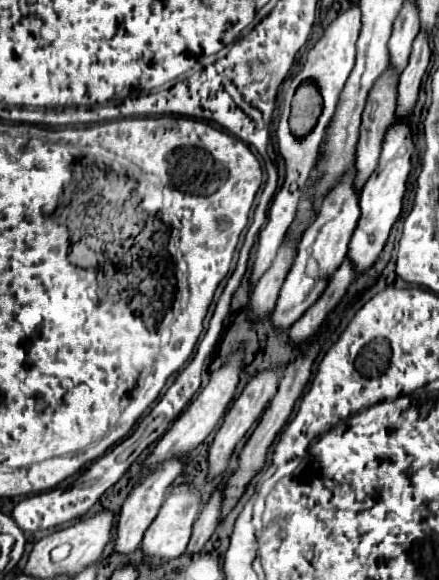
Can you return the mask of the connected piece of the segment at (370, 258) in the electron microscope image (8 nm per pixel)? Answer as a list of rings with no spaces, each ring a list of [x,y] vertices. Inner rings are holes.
[[[393,126],[389,128],[389,134],[383,142],[383,152],[381,152],[381,162],[369,182],[363,186],[359,194],[359,208],[361,216],[357,222],[357,228],[351,236],[349,242],[349,260],[353,262],[353,270],[357,274],[367,272],[379,258],[381,250],[385,248],[385,242],[389,238],[389,232],[393,228],[393,222],[397,220],[401,212],[401,200],[405,194],[405,182],[411,170],[411,154],[413,154],[413,136],[409,126]]]

